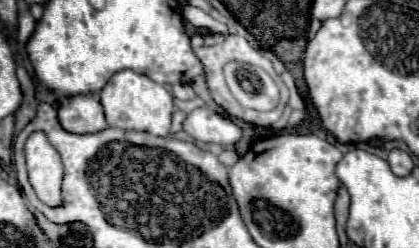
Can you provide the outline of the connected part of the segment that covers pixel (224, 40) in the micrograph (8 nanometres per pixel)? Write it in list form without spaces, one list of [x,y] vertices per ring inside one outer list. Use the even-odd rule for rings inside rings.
[[[195,33],[195,35],[191,37],[191,45],[193,45],[195,55],[199,57],[199,61],[201,61],[203,67],[205,67],[205,77],[207,77],[207,85],[209,85],[211,97],[215,99],[215,103],[217,103],[219,107],[223,107],[223,111],[225,111],[227,115],[231,115],[231,117],[235,117],[235,119],[243,119],[245,123],[259,125],[259,127],[269,127],[271,123],[275,123],[275,121],[283,115],[283,109],[285,109],[285,105],[287,105],[287,91],[285,91],[285,85],[281,83],[279,75],[275,73],[273,63],[271,63],[267,57],[263,57],[257,49],[253,49],[241,35],[231,35],[231,33],[225,33],[225,35],[223,35],[223,33]],[[227,61],[239,61],[239,63],[259,65],[259,67],[267,69],[267,71],[271,73],[271,77],[275,77],[277,85],[283,89],[283,91],[281,91],[281,101],[279,101],[277,109],[265,111],[265,113],[263,113],[263,111],[255,111],[255,109],[247,109],[247,107],[239,105],[239,101],[235,101],[235,97],[231,95],[231,91],[227,89],[227,83],[225,83],[225,77],[223,77],[223,67],[225,67]]]

